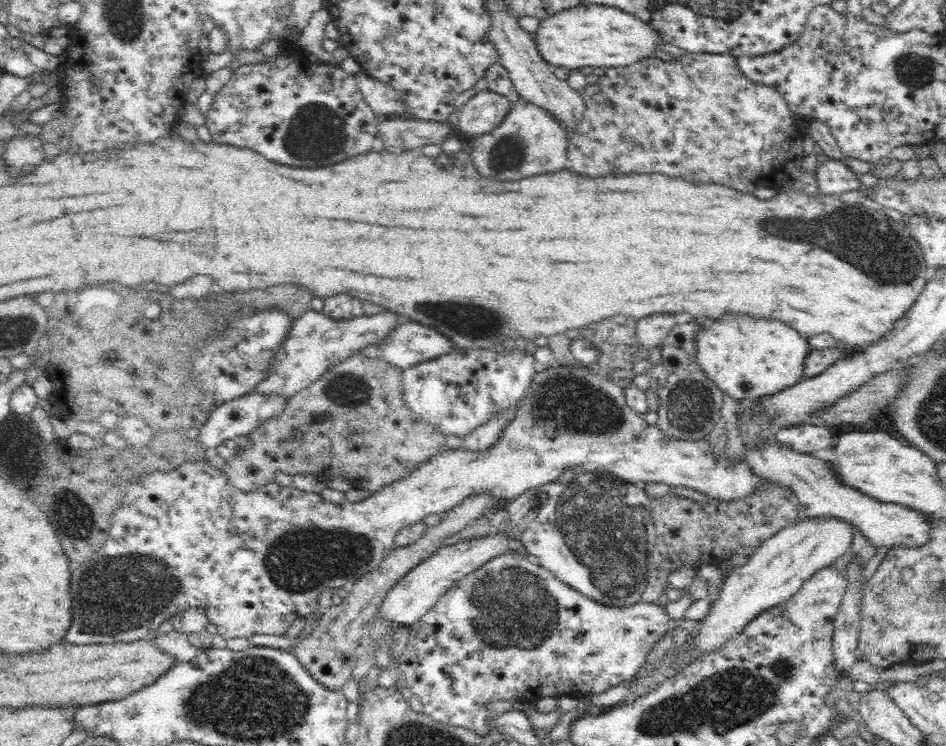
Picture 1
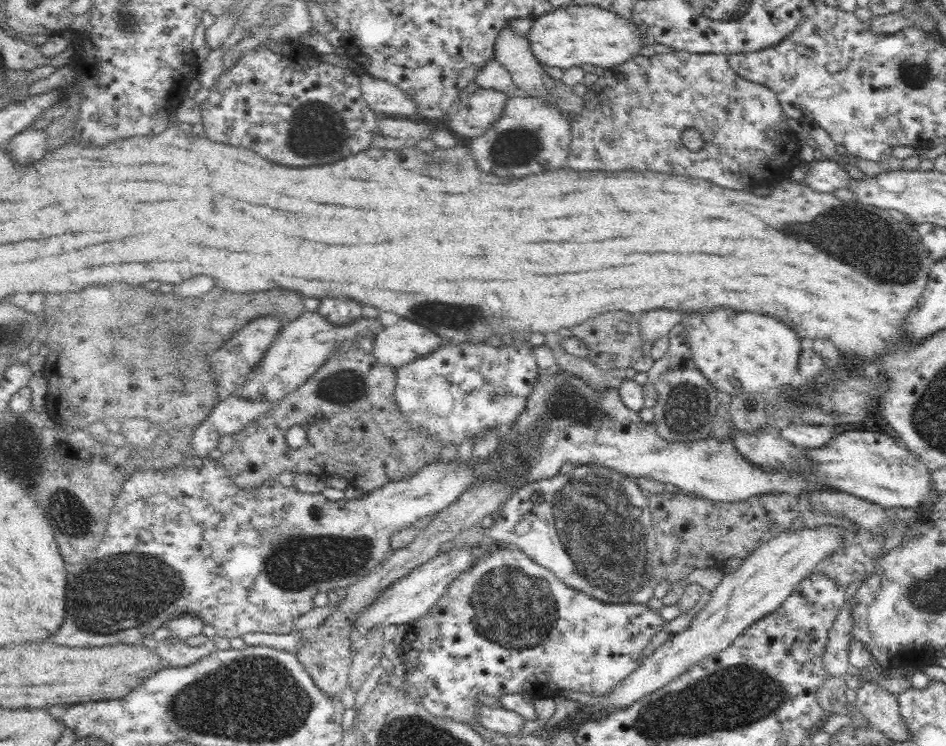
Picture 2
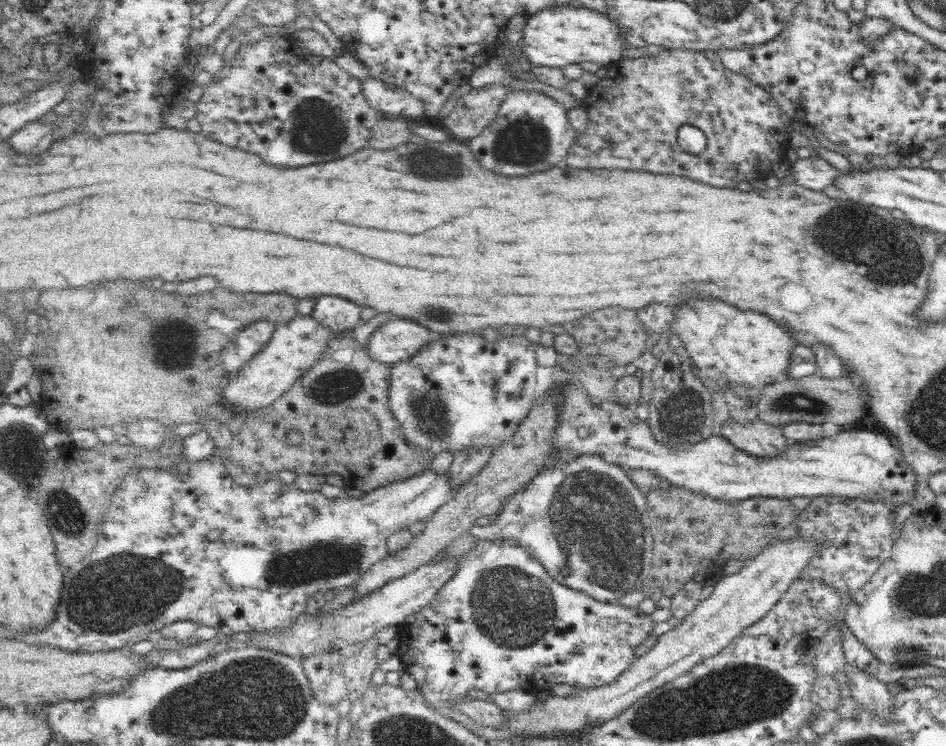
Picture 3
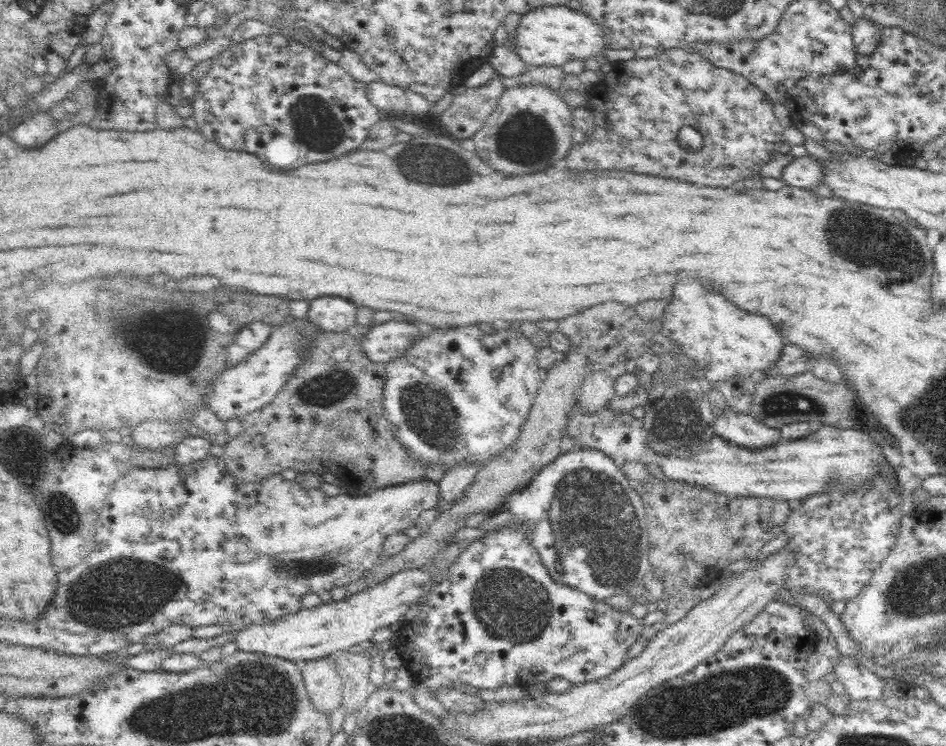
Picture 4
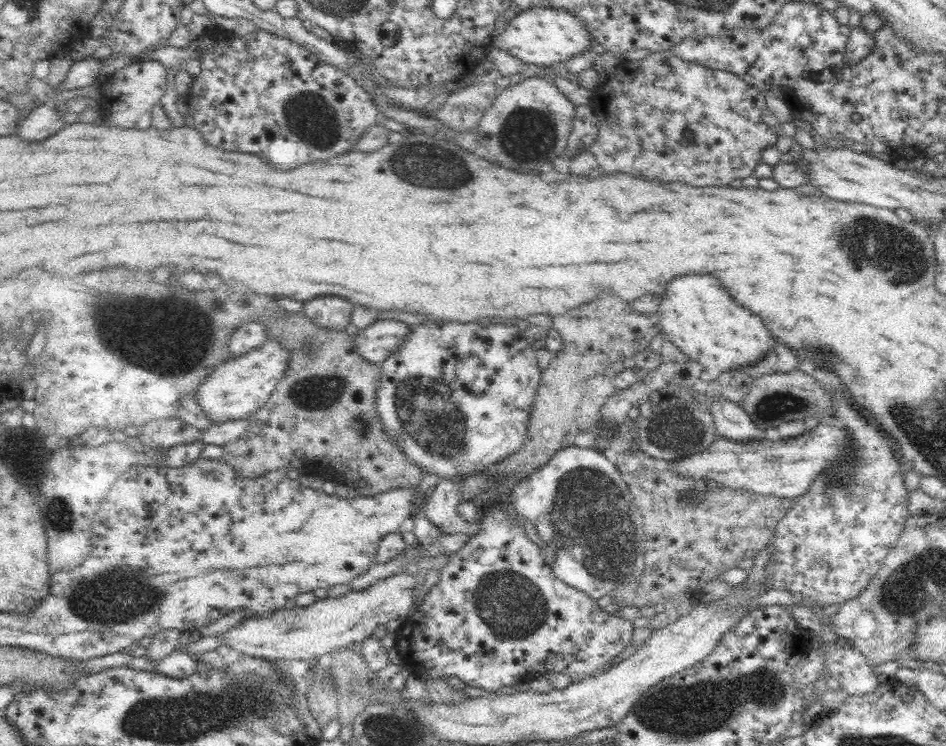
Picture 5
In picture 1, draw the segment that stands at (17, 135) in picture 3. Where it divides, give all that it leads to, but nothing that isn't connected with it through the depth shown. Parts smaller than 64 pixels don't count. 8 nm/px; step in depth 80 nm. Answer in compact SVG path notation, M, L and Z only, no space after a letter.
M17 135L8 140L4 150L4 162L12 176L26 174L44 160L42 139L39 136Z

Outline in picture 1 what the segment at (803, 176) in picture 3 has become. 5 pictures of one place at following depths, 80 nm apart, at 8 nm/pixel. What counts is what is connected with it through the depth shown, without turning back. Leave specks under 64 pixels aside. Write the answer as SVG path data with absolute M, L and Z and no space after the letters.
M828 159L819 164L815 177L822 195L841 195L848 190L858 190L863 184L857 174L844 161Z

